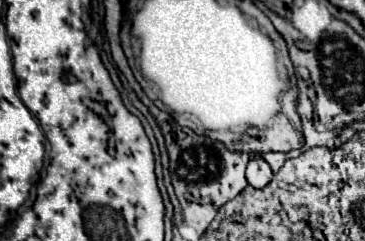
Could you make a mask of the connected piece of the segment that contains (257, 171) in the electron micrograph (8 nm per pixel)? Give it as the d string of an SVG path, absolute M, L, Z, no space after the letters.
M255 156L253 160L249 160L249 164L247 164L247 182L253 188L267 186L271 182L271 178L273 178L273 172L261 156Z

